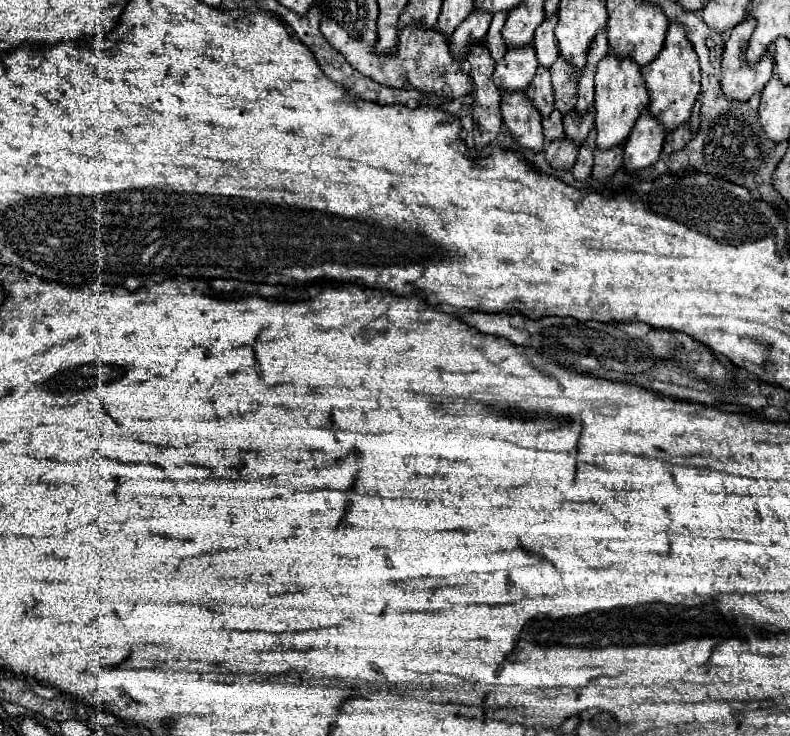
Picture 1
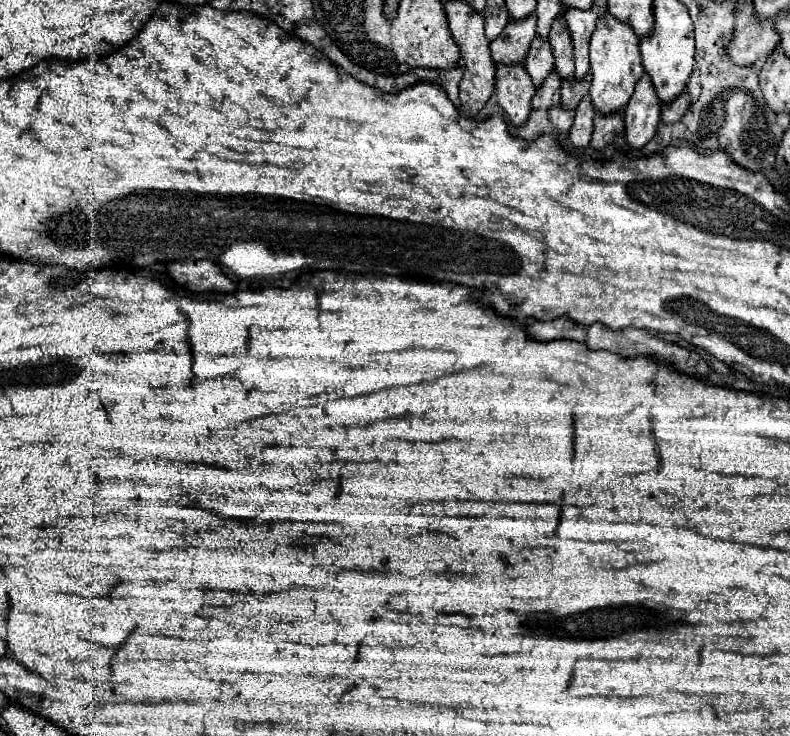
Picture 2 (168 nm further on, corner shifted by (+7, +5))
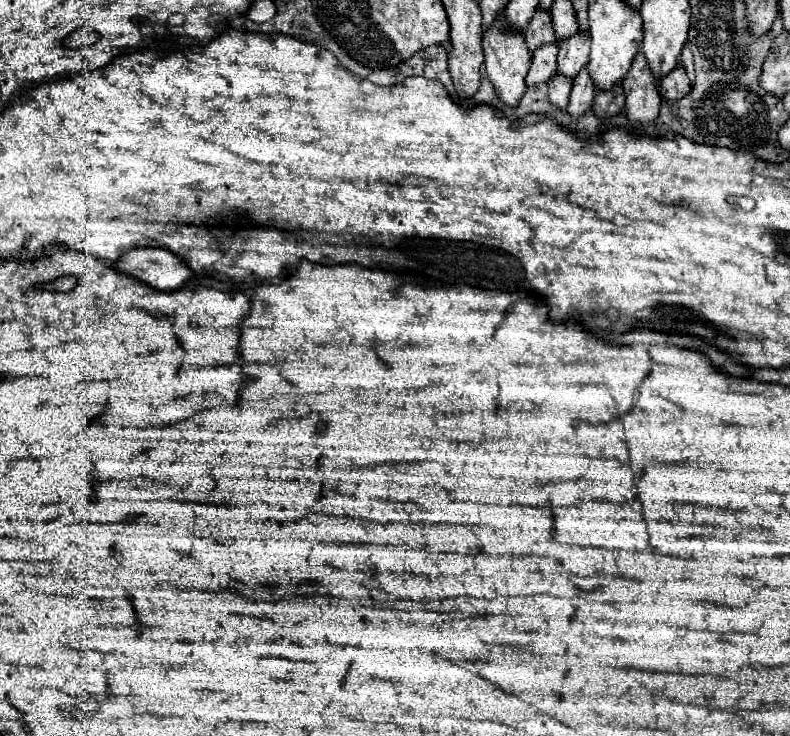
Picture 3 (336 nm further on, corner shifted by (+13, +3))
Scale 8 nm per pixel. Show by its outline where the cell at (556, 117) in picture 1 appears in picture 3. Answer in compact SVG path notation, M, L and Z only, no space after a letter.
M557 43L541 45L533 51L533 65L527 73L527 85L545 85L557 71Z

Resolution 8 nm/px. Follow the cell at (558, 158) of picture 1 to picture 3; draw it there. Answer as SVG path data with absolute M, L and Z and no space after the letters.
M555 73L549 83L549 101L553 105L557 105L559 109L565 109L567 103L569 103L569 93L571 93L571 79L561 75L561 73Z

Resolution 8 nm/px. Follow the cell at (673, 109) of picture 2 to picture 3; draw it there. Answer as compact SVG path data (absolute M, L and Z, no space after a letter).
M677 65L671 73L663 75L659 81L659 91L665 101L679 101L691 91L691 81L683 69L683 65Z

